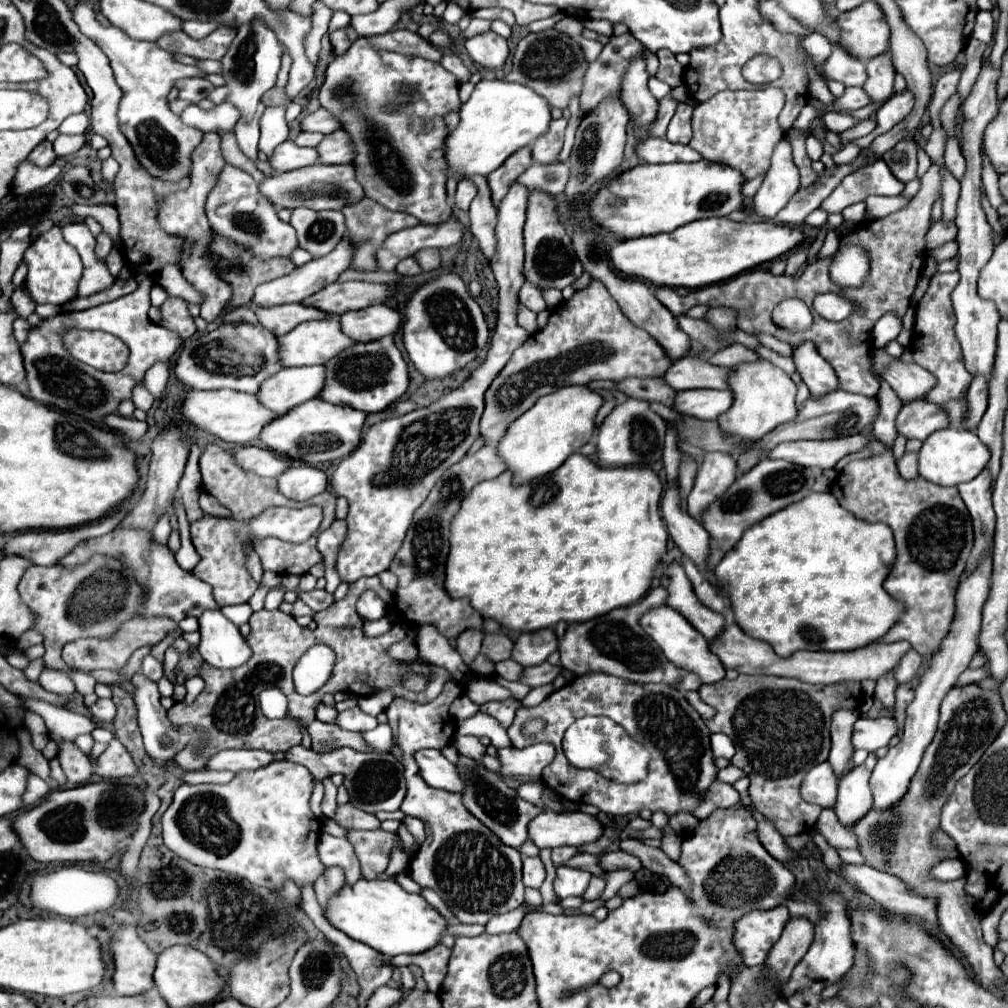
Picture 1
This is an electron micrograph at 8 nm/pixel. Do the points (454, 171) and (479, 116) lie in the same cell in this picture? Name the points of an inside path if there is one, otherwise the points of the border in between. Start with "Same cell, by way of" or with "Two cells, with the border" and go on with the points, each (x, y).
Same cell, by way of (467, 156)

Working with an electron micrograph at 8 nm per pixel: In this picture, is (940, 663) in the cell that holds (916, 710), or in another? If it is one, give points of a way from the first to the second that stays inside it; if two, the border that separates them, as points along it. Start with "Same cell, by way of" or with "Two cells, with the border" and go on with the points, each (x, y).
Same cell, by way of (930, 687)

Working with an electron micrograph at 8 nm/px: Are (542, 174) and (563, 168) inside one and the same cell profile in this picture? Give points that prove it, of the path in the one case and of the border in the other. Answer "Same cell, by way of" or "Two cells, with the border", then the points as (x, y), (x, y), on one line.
Same cell, by way of (552, 169)

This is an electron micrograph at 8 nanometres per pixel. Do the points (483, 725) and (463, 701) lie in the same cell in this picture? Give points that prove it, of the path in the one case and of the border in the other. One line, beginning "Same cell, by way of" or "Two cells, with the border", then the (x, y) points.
Two cells, with the border (455, 722), (459, 722), (460, 720), (468, 719), (469, 717), (475, 716), (480, 711)

